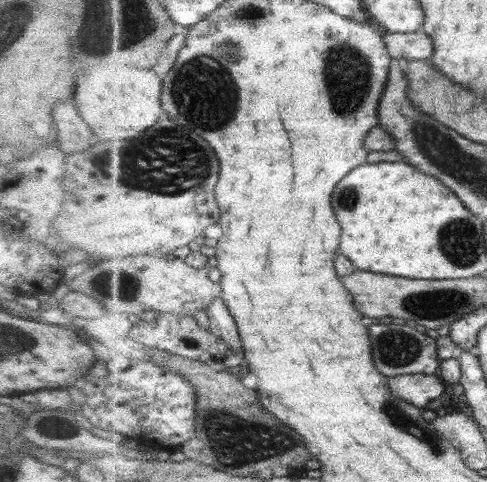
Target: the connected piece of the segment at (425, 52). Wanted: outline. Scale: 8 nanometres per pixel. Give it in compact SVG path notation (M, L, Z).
M423 29L415 33L387 32L383 34L383 39L391 58L431 60L435 54L433 38Z

